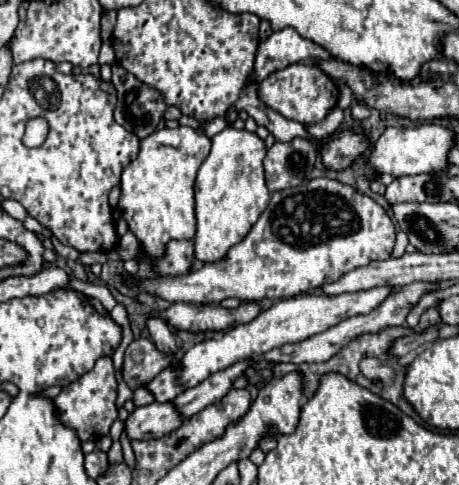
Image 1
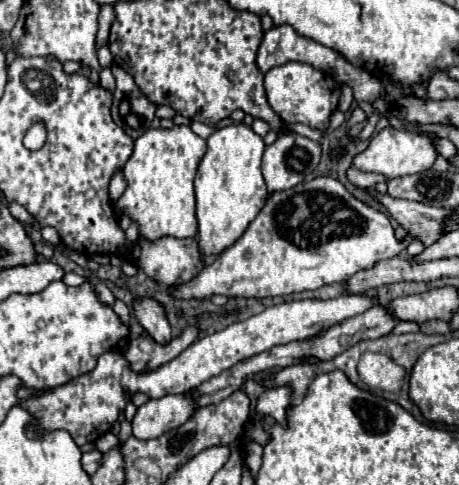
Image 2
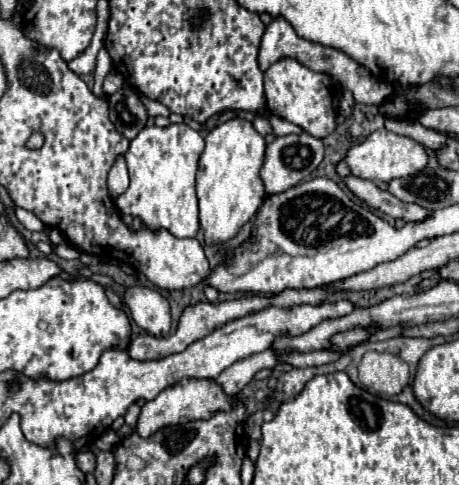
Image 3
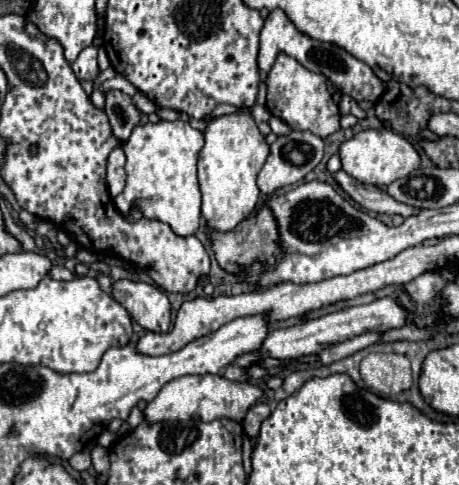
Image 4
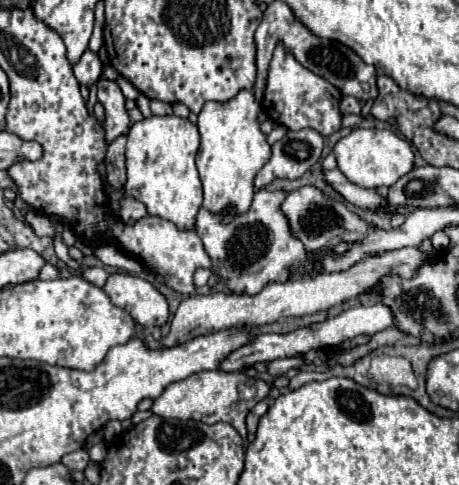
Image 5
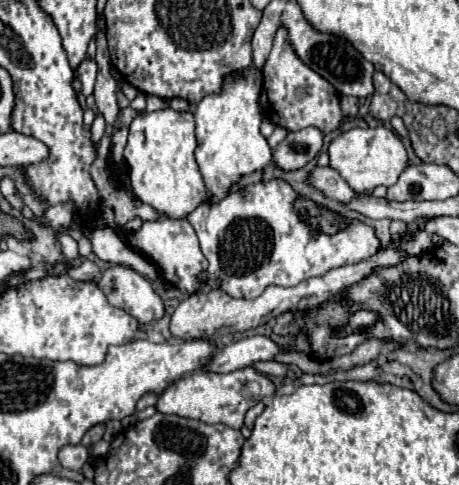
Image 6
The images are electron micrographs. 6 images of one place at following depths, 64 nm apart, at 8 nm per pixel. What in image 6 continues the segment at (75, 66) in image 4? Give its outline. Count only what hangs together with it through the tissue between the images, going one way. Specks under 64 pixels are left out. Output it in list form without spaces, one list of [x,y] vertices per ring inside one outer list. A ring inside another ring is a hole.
[[[84,58],[84,60],[80,62],[80,66],[76,68],[76,76],[78,76],[78,80],[82,82],[82,92],[84,92],[86,96],[90,96],[92,90],[94,90],[96,72],[98,72],[98,66],[96,66],[96,62],[94,62],[92,58]]]

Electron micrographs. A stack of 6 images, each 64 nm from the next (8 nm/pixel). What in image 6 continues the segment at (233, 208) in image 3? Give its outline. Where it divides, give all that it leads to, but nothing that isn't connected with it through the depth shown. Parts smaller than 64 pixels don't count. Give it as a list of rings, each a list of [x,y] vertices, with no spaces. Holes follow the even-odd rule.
[[[250,68],[242,78],[234,82],[226,80],[222,94],[204,96],[204,100],[196,108],[196,162],[206,184],[208,204],[218,204],[220,200],[224,200],[242,176],[252,174],[256,168],[264,168],[272,160],[272,150],[266,138],[260,134],[262,110],[258,98],[258,72],[256,68]]]

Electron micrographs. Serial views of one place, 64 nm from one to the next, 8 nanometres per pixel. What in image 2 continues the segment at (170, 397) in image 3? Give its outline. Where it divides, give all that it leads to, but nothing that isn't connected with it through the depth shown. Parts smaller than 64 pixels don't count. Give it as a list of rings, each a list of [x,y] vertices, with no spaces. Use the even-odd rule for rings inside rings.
[[[164,396],[142,404],[132,420],[132,434],[138,440],[150,440],[164,432],[182,426],[194,414],[194,404],[188,396]]]

